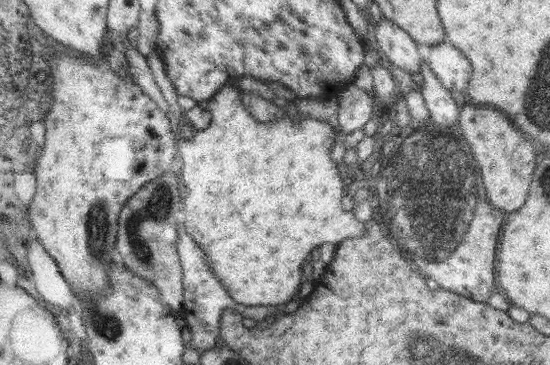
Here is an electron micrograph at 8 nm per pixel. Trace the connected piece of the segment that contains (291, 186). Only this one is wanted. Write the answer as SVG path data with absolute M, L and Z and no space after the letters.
M234 84L222 85L211 99L199 102L198 106L209 111L211 123L205 129L194 131L193 138L190 140L181 137L178 141L178 151L183 160L183 165L178 171L178 178L183 195L187 195L187 199L185 199L185 229L195 239L195 243L201 245L213 273L219 278L219 281L221 281L233 300L241 305L251 307L258 305L281 306L299 296L297 289L300 289L301 286L301 267L303 267L303 261L307 261L305 257L315 247L319 247L323 243L338 245L350 237L361 237L366 232L365 223L359 222L355 218L353 211L345 211L341 207L341 198L350 189L345 186L336 163L329 156L335 143L335 132L326 121L297 117L291 109L289 109L290 114L285 118L270 122L258 122L245 110L239 98L239 87Z

